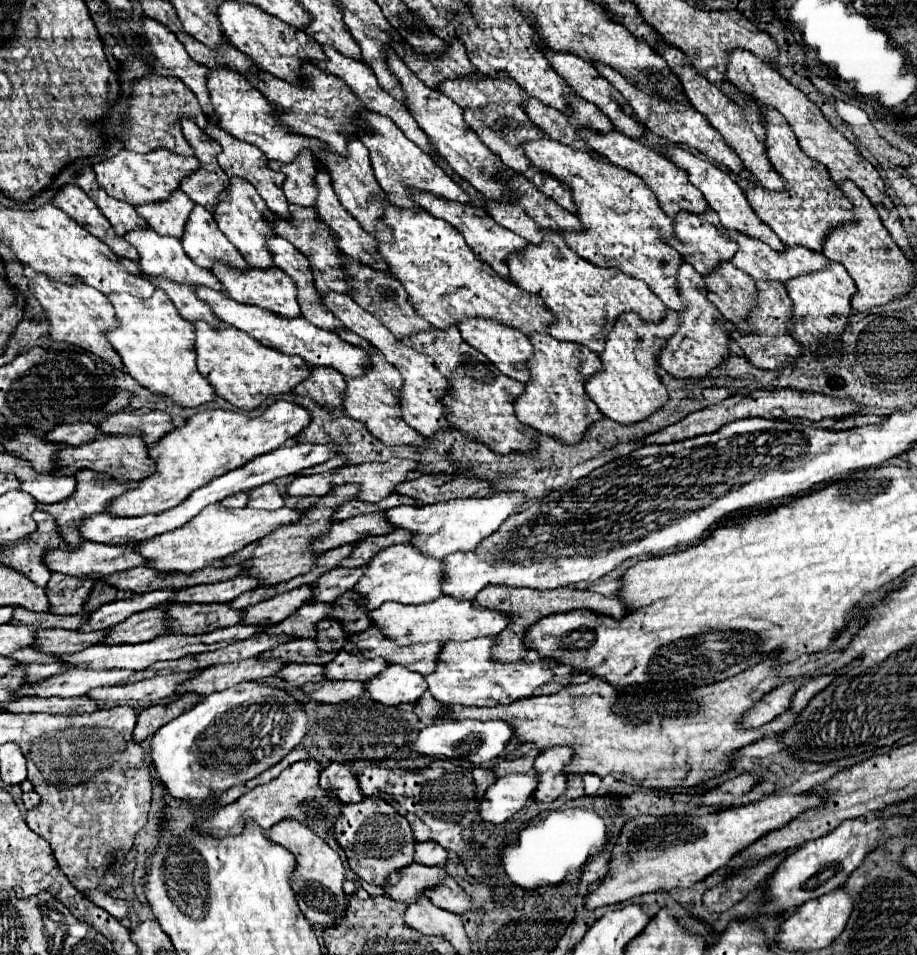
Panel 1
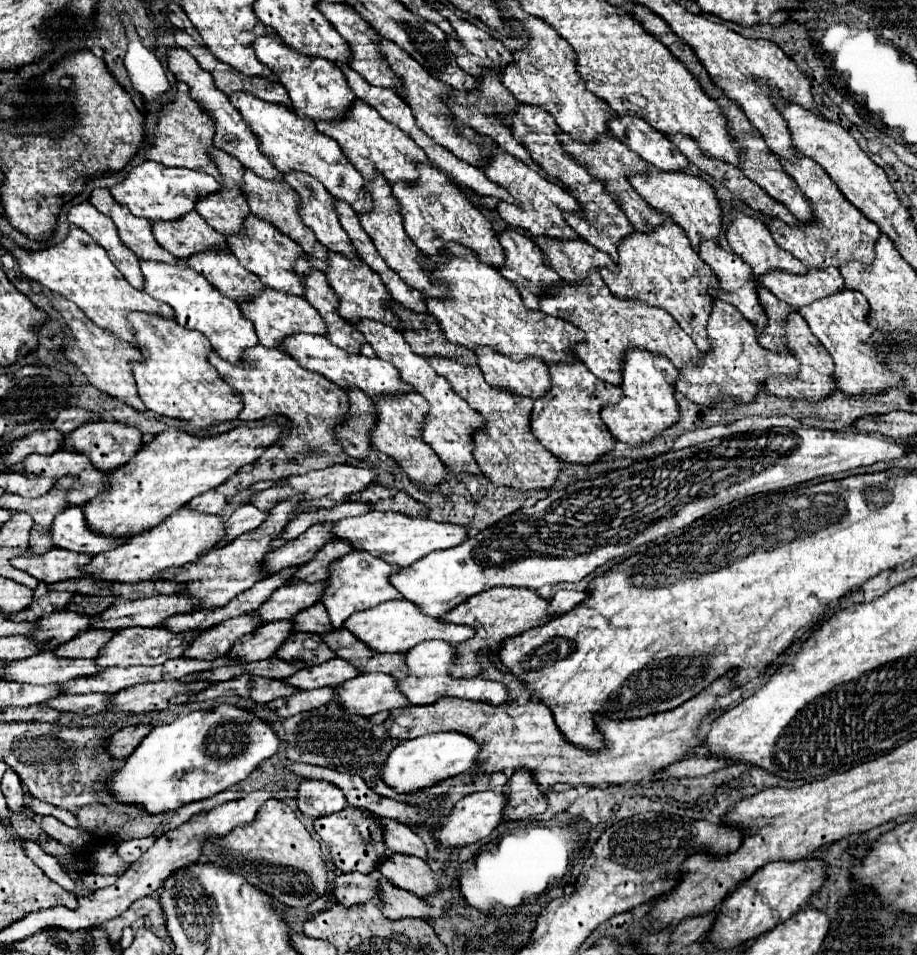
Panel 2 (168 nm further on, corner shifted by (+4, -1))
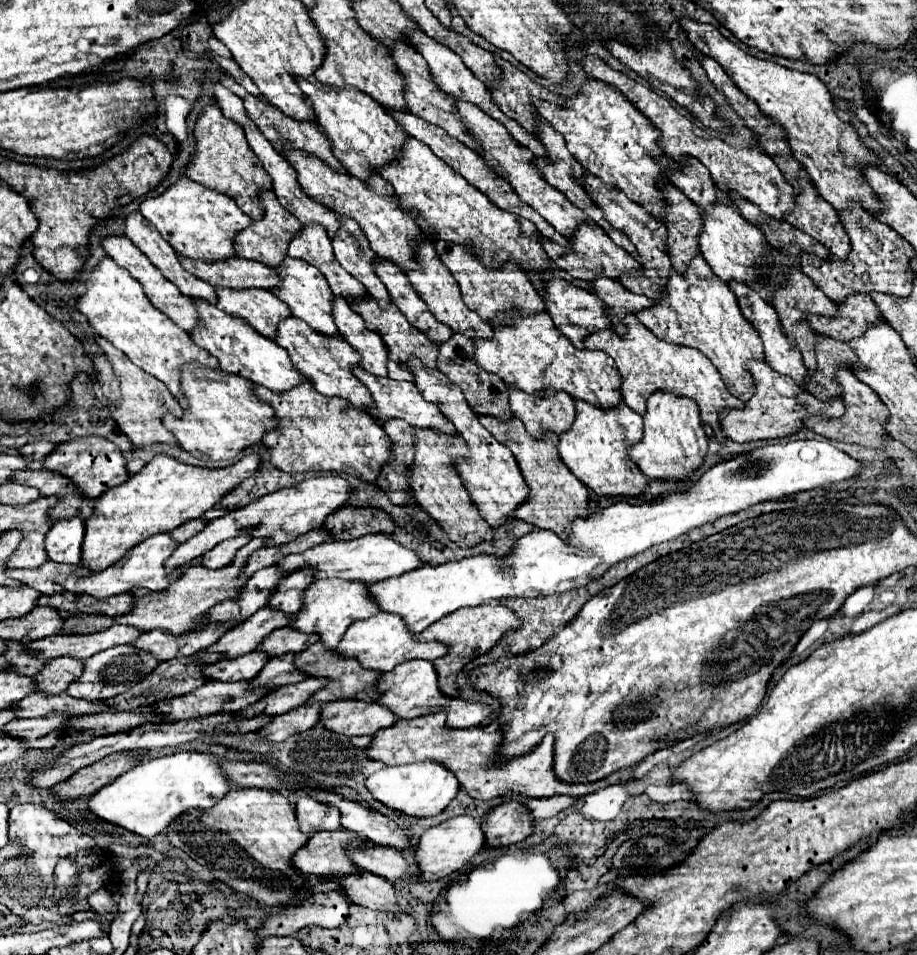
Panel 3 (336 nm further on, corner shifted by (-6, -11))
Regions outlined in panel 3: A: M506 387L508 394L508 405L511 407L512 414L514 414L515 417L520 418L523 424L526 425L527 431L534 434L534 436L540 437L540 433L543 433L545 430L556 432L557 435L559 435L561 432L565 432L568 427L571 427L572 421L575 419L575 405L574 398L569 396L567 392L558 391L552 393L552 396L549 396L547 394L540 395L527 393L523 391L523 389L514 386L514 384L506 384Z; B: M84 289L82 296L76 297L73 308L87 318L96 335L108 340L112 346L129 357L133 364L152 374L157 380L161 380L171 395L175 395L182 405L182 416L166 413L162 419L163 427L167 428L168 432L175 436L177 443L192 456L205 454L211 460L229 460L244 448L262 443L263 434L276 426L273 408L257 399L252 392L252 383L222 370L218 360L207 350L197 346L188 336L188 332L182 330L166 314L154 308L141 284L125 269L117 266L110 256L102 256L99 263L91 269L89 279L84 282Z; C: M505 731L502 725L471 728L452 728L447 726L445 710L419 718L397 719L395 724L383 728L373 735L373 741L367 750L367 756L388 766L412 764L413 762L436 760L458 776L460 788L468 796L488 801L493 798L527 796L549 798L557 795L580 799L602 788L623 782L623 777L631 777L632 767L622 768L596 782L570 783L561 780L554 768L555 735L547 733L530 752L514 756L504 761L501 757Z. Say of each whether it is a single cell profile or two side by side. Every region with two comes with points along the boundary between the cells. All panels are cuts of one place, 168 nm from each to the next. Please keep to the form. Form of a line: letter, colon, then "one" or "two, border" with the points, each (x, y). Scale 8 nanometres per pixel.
A: one
B: two, border (219, 367), (191, 360), (179, 369), (179, 388), (184, 407)
C: one

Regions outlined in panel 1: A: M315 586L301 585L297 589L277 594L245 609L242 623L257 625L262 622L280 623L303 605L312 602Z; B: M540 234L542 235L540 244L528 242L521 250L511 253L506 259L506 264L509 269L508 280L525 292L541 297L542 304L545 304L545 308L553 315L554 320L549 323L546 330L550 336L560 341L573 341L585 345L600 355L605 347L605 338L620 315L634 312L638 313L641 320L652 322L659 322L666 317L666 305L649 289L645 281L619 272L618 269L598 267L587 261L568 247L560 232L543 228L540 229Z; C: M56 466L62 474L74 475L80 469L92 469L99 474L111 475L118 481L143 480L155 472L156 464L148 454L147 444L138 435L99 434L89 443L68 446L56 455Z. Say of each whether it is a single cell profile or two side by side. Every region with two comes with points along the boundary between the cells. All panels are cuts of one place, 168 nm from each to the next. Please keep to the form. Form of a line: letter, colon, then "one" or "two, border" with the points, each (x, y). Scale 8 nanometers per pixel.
A: one
B: one
C: one

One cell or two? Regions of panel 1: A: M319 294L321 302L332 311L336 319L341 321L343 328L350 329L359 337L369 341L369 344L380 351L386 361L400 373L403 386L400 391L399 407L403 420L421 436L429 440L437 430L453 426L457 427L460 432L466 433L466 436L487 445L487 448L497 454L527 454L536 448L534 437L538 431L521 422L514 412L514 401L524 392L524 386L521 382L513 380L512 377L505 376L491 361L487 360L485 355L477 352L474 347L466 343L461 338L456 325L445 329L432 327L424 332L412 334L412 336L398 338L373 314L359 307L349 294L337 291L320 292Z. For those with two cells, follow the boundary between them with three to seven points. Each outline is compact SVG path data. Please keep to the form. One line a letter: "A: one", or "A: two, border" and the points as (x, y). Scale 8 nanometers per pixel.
A: two, border (399, 339), (426, 354), (446, 378), (448, 386), (440, 400), (450, 425)

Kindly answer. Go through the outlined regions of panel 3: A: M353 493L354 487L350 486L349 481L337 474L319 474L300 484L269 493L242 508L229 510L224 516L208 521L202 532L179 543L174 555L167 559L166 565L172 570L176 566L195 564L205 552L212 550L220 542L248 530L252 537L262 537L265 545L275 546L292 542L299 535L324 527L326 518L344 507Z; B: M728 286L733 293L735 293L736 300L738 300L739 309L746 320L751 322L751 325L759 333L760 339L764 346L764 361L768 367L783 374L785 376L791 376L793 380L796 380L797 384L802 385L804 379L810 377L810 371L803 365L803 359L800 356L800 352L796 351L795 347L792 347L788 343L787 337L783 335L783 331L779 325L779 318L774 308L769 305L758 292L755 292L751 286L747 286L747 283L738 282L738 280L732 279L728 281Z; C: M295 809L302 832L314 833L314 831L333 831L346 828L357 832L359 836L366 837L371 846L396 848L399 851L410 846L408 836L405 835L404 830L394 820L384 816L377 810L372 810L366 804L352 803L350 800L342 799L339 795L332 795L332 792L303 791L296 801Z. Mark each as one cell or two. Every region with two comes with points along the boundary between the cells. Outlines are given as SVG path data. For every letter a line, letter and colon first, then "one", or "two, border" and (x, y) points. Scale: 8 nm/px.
A: one
B: one
C: two, border (306, 792), (316, 799), (332, 804), (340, 813), (342, 827)

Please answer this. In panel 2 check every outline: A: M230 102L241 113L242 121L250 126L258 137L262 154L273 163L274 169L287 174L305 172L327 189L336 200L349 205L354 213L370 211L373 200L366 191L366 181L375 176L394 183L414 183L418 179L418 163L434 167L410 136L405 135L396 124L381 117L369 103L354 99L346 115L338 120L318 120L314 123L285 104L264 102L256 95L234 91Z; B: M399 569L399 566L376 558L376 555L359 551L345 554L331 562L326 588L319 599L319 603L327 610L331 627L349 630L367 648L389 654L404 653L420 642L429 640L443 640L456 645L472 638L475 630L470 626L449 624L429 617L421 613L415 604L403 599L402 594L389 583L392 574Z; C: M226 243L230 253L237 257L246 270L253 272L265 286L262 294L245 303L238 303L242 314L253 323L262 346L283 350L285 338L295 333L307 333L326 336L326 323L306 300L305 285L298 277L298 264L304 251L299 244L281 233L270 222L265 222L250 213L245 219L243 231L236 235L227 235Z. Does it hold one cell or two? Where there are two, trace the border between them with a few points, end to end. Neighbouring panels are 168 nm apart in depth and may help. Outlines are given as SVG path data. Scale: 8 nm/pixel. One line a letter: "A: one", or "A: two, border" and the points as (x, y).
A: two, border (315, 123), (314, 127), (337, 143), (341, 152), (366, 180)
B: two, border (402, 599), (385, 600), (367, 609), (354, 612), (342, 624), (342, 627)
C: two, border (265, 287), (272, 287), (305, 299)

